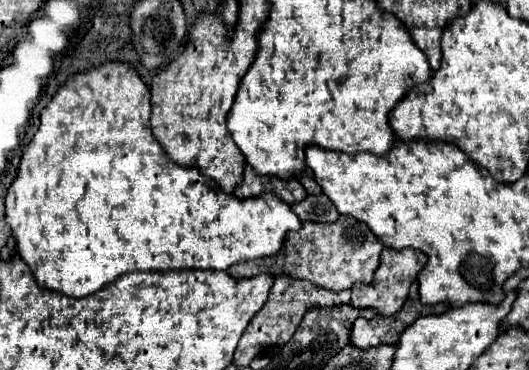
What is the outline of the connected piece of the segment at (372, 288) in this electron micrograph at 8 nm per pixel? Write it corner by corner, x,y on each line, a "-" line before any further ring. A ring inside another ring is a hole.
384,248
380,266
374,274
374,280
370,284
356,282
356,286
352,286
352,302
350,304
354,304
356,308
374,308
378,314
384,314
384,316
396,314
402,308
402,304
406,302
408,290
424,266
426,266
426,254
416,248
404,248
404,250

